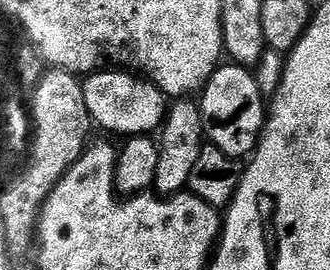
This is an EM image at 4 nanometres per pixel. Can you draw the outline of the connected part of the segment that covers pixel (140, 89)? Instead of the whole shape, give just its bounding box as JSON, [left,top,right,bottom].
[83,69,166,137]

